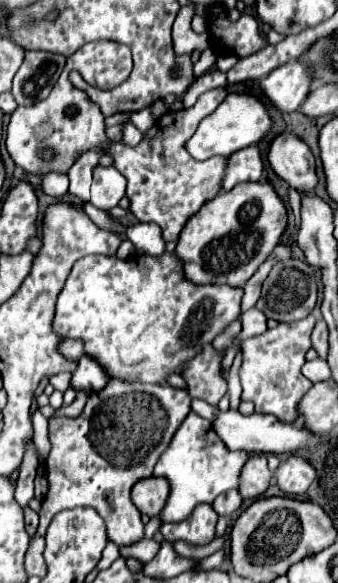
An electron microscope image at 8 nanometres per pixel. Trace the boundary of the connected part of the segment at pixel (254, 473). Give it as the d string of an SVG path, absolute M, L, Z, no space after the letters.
M252 456L250 462L242 468L240 474L240 494L242 498L258 498L262 496L272 480L272 472L268 470L266 456Z

